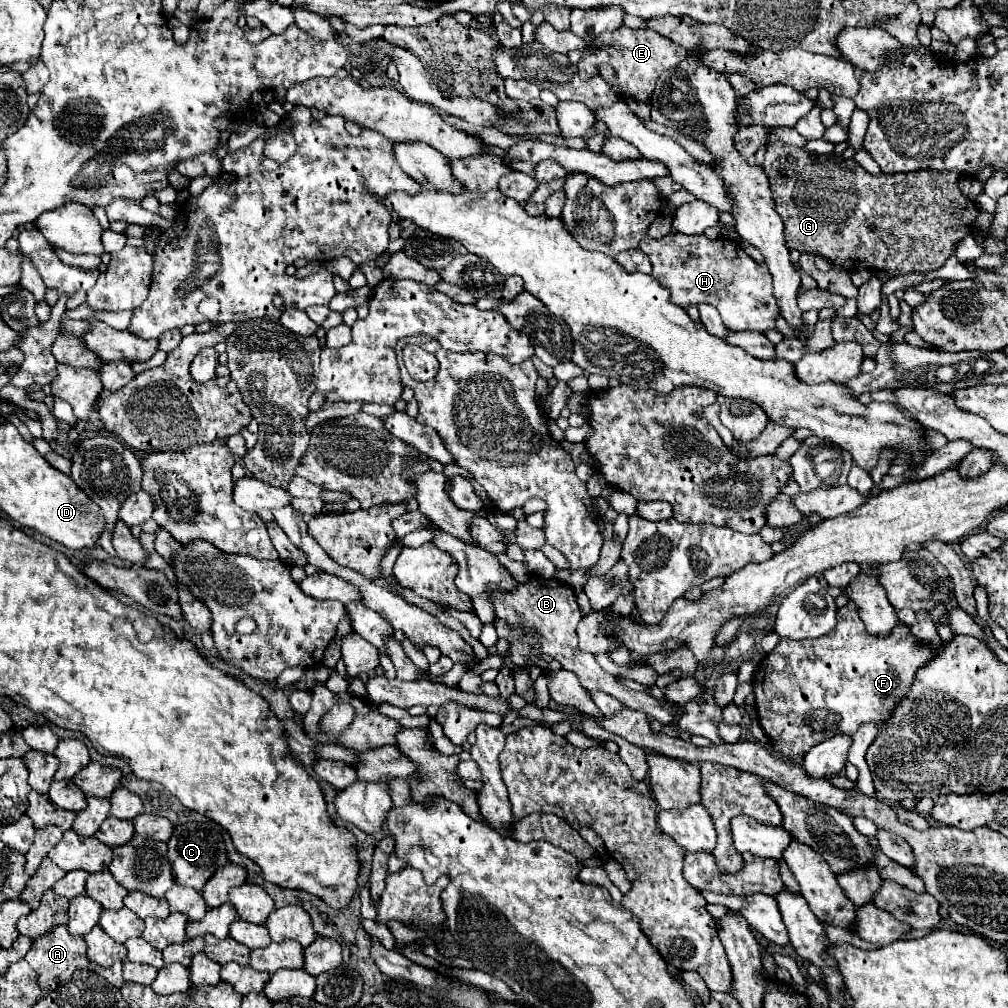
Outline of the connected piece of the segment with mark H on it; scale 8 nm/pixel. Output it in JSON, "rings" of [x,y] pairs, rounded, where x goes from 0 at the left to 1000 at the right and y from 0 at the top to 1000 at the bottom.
{"rings":[[[663,232],[655,238],[639,234],[633,246],[647,260],[647,276],[665,288],[665,300],[671,304],[706,302],[726,329],[758,329],[770,325],[770,313],[774,310],[766,292],[764,270],[760,270],[758,262],[750,262],[730,240],[722,236],[702,238],[698,232]]]}

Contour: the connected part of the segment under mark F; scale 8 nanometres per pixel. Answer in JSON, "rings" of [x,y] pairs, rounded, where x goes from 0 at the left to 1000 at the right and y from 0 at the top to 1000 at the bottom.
{"rings":[[[847,597],[831,603],[829,613],[830,620],[823,631],[808,635],[775,633],[774,639],[752,659],[752,665],[748,669],[746,679],[754,679],[748,685],[754,720],[760,730],[764,730],[768,744],[780,752],[792,752],[796,746],[800,746],[800,742],[806,742],[808,738],[823,734],[829,728],[847,728],[853,720],[863,716],[871,722],[879,722],[889,700],[903,688],[909,667],[919,661],[931,647],[925,639],[915,639],[909,635],[899,619],[887,621],[885,627],[877,631],[859,629]]]}

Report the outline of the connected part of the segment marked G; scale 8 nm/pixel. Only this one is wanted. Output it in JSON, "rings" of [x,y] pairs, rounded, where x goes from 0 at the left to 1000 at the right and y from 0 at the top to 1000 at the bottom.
{"rings":[[[764,141],[760,145],[760,159],[758,159],[758,169],[764,177],[764,187],[768,190],[768,200],[770,200],[770,210],[776,214],[778,224],[780,224],[780,242],[782,246],[790,246],[794,250],[802,250],[802,252],[812,252],[817,254],[819,258],[823,258],[827,264],[835,264],[839,268],[875,268],[879,272],[885,274],[897,274],[897,272],[919,272],[925,268],[931,268],[946,250],[946,244],[950,244],[954,240],[956,234],[968,230],[968,214],[972,212],[970,202],[962,196],[956,196],[952,187],[950,187],[950,177],[952,171],[948,169],[911,169],[911,171],[901,171],[901,173],[873,173],[873,175],[865,175],[861,173],[849,159],[839,159],[835,153],[806,153],[798,147],[790,147],[790,145],[782,145],[778,141]]]}

